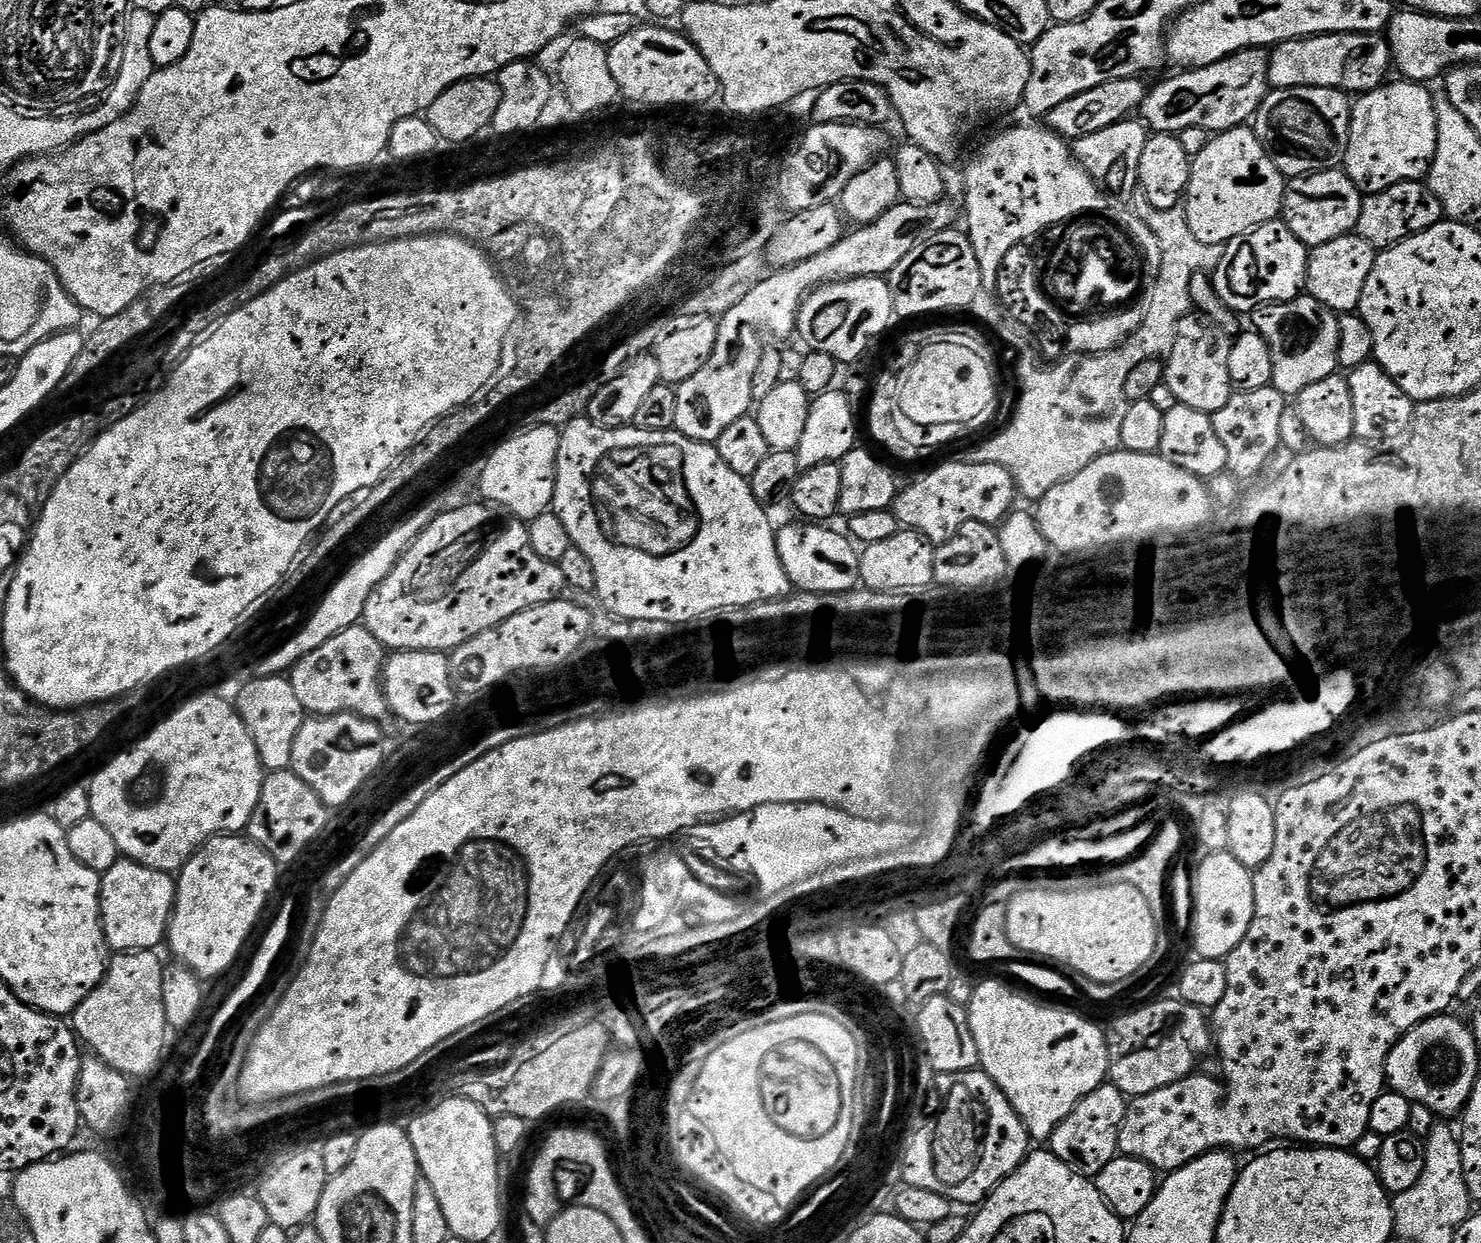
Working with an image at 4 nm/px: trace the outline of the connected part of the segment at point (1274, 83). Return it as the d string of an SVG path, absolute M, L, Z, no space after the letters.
M1329 32L1323 36L1304 36L1301 40L1284 40L1281 44L1275 45L1268 52L1269 62L1269 82L1272 88L1333 88L1339 92L1346 92L1349 94L1363 94L1380 87L1389 79L1388 68L1393 67L1392 54L1388 49L1388 43L1379 35L1369 34L1367 32Z

